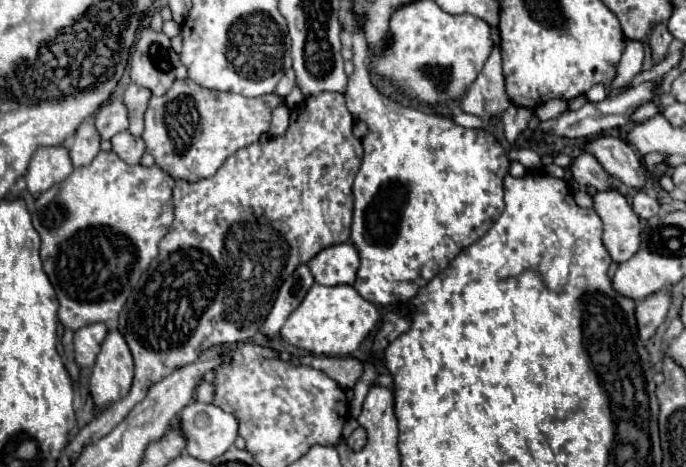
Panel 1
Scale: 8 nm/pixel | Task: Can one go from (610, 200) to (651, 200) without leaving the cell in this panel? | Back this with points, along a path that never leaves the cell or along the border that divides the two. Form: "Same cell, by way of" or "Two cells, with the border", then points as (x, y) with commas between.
Two cells, with the border (631, 203), (634, 212), (640, 217), (640, 220), (644, 222)

